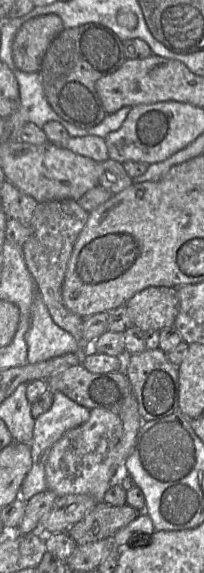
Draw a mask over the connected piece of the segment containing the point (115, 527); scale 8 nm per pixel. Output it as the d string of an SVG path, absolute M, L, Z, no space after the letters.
M101 501L66 532L78 546L98 540L112 540L117 531L132 522L139 514L140 511L128 504L112 506Z

